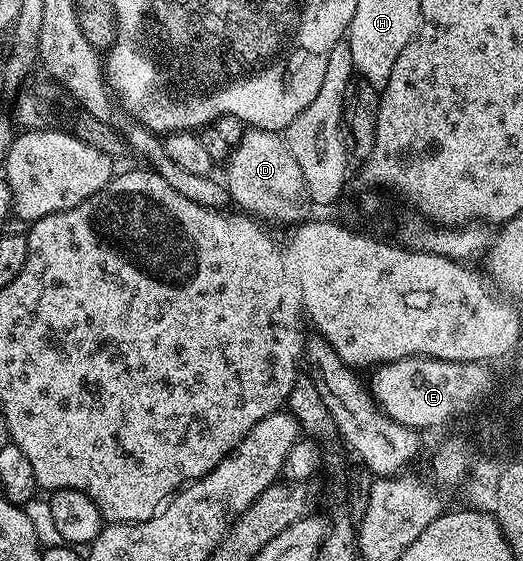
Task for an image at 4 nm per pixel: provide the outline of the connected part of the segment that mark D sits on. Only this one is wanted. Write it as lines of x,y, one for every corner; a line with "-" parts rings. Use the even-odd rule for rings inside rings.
259,129
245,130
231,148
226,166
228,198
233,204
236,202
240,206
237,208
241,212
268,225
299,225
313,214
311,211
314,211
314,204
306,189
306,177
302,177
302,169
298,166
298,161
294,161
294,153
290,153
288,140
283,134

